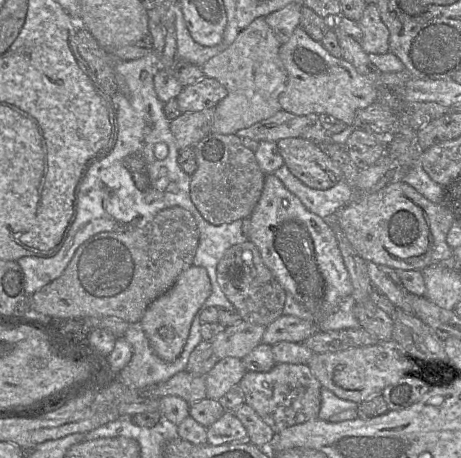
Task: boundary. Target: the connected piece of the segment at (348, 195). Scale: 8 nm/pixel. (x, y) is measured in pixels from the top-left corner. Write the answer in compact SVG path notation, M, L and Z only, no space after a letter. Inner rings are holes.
M285 164L278 168L274 174L291 193L300 199L307 210L323 219L335 214L354 197L354 191L344 179L328 190L317 190L301 182Z

